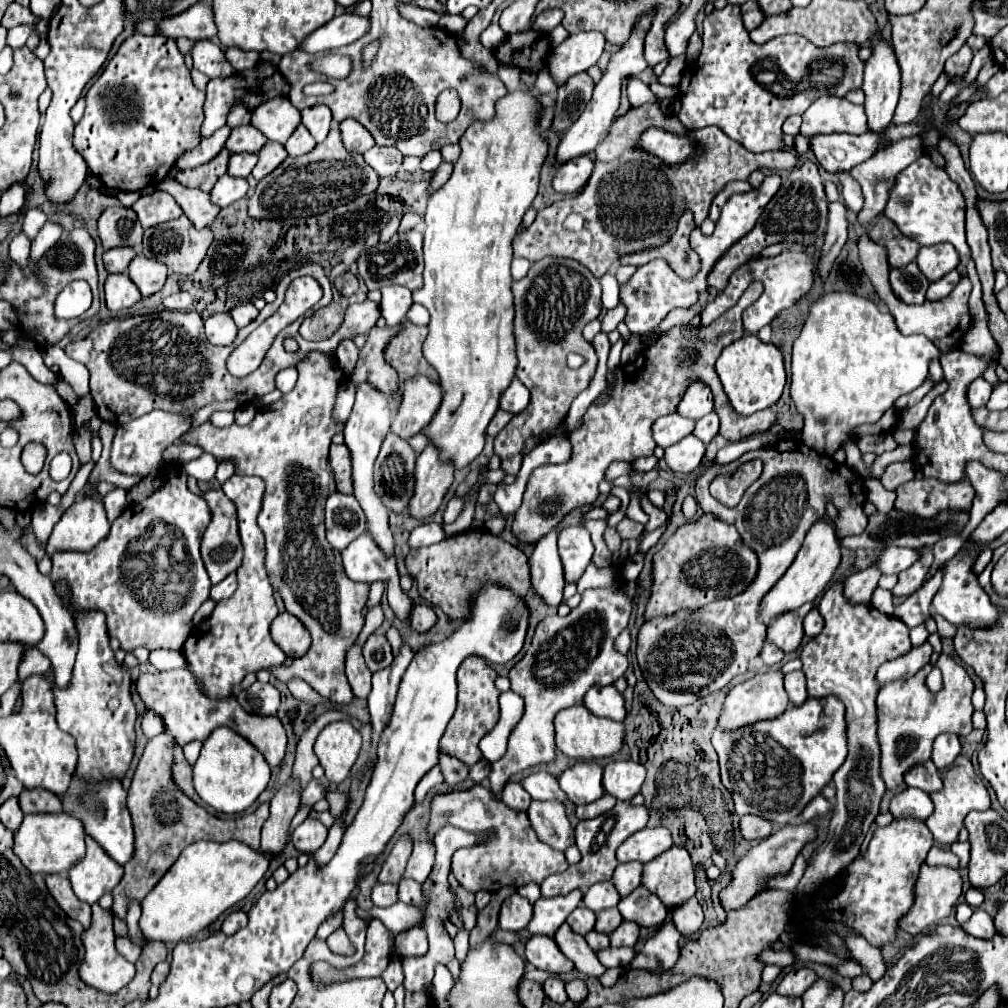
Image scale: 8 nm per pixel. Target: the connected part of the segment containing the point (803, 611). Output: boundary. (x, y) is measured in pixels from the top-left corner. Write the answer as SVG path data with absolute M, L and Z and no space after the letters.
M805 604L795 612L785 612L775 618L767 628L767 642L781 648L785 654L797 650L803 640L803 618L811 608L813 604Z

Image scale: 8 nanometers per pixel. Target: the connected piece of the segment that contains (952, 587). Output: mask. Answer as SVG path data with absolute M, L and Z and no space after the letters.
M971 550L965 556L953 556L943 566L943 584L937 590L935 600L931 604L935 604L935 612L941 614L953 626L991 628L991 626L997 624L997 620L1003 614L1003 608L997 606L997 604L993 604L991 598L989 598L989 594L979 586L977 574L973 572L973 564L975 564L977 556L979 556L979 552L977 550Z

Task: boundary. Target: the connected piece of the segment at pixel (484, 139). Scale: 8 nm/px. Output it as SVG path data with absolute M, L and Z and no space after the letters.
M521 70L521 82L525 86L529 86L527 90L517 90L517 92L507 92L505 98L501 98L497 102L495 108L495 118L491 122L473 122L467 132L463 134L463 138L459 140L461 146L461 156L453 168L453 174L449 178L449 182L439 188L427 204L427 212L424 215L425 228L423 240L423 286L419 290L412 292L414 303L420 303L431 314L431 322L429 322L429 334L427 340L423 344L423 354L427 358L427 362L437 370L439 374L439 384L443 390L443 400L439 404L439 410L435 412L435 418L431 420L431 424L427 426L427 430L423 430L423 434L429 438L429 442L433 446L439 448L439 456L443 462L451 462L455 470L469 466L481 452L483 452L483 444L485 444L485 428L491 422L491 418L495 416L497 408L499 408L499 398L505 392L505 386L511 384L511 380L515 378L515 370L517 370L517 354L515 354L515 336L513 336L513 316L515 316L515 306L513 306L513 292L511 292L511 260L513 260L513 248L511 248L511 240L517 234L517 228L521 226L523 214L527 212L527 208L531 206L533 198L537 196L537 188L539 188L539 174L541 174L541 166L547 158L547 140L537 132L537 124L539 124L539 114L541 114L541 102L537 100L535 94L535 74L527 74L527 70Z

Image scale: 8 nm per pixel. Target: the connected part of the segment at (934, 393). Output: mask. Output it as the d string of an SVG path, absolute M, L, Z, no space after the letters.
M945 379L938 383L919 403L901 413L898 427L916 430L927 415L933 400L944 393L947 388L948 383Z

